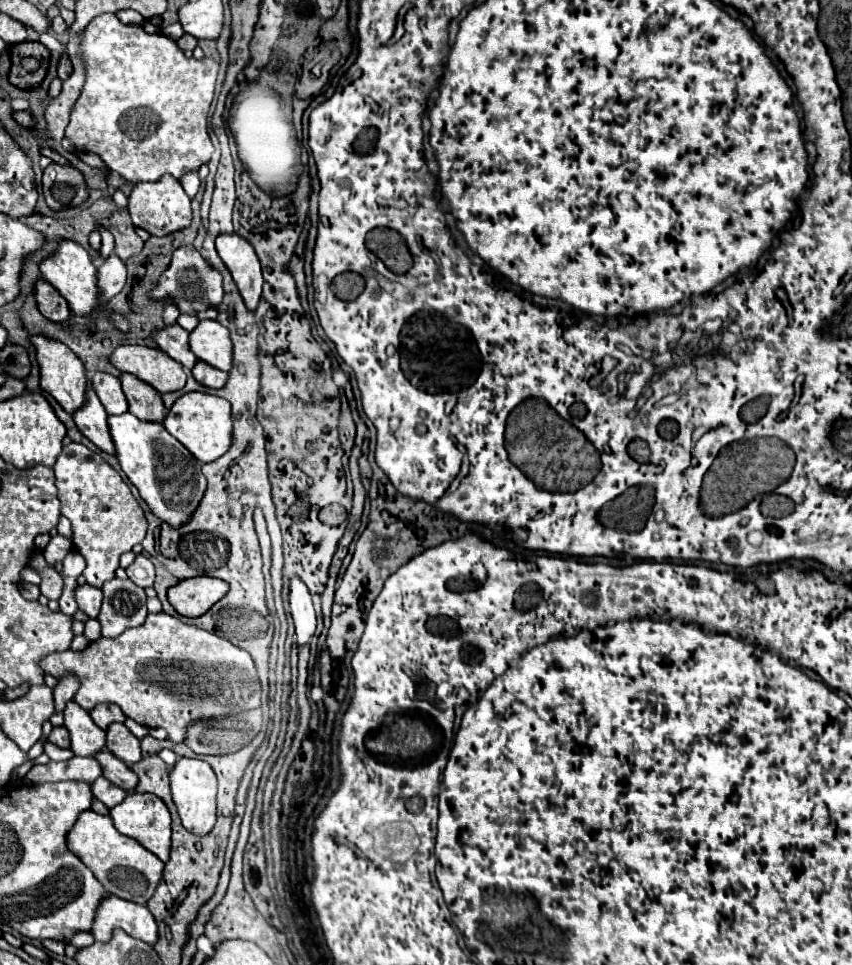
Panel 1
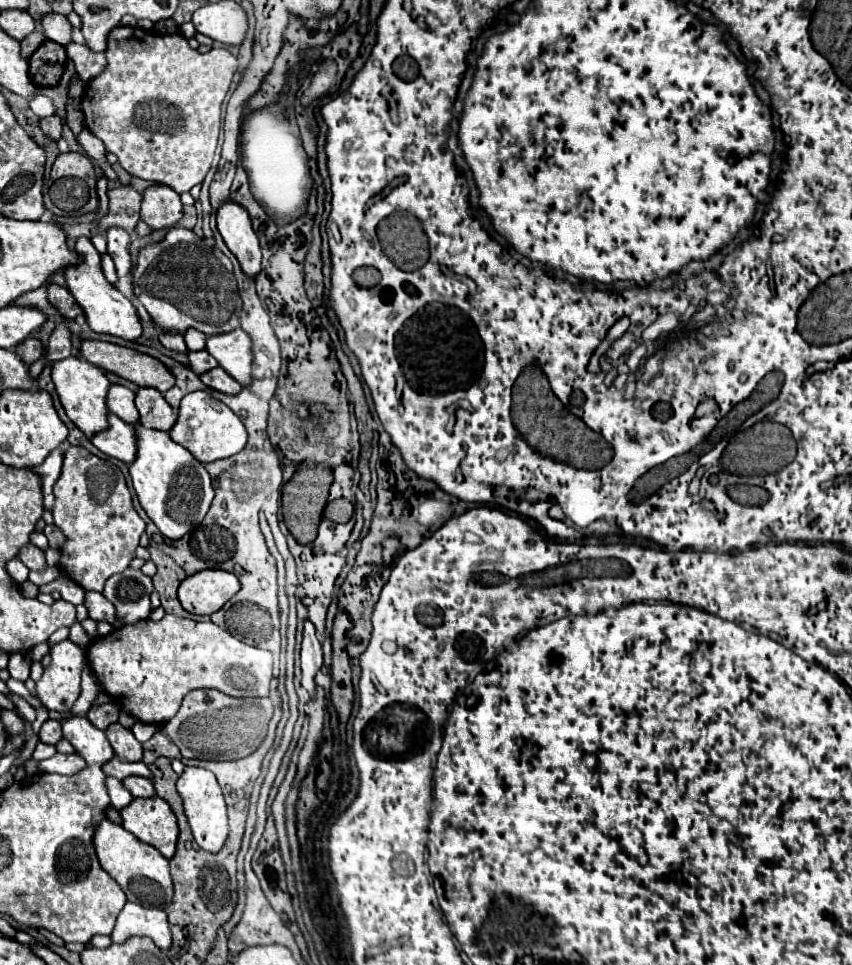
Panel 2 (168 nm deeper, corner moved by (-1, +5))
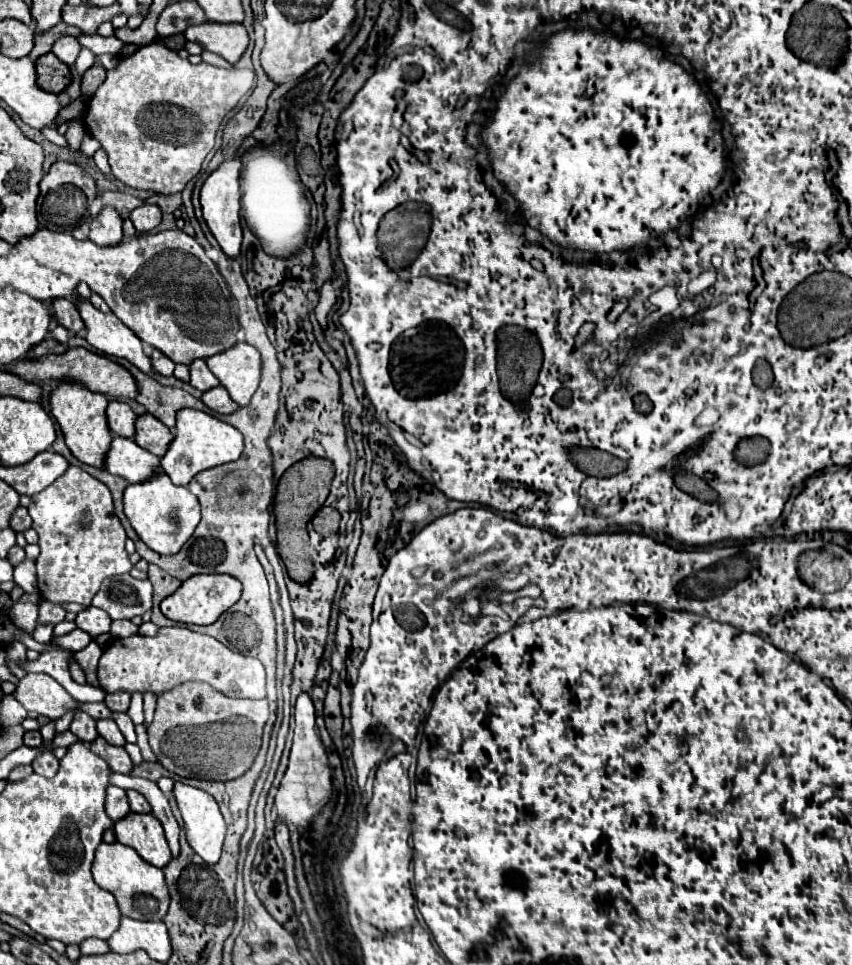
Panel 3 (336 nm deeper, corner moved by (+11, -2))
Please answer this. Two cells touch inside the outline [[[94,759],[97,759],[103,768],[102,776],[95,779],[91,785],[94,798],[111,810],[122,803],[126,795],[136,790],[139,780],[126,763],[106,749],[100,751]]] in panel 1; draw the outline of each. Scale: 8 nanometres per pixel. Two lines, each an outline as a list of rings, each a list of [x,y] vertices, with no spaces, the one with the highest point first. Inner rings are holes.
[[[100,751],[100,754],[94,756],[97,759],[101,768],[103,768],[102,776],[109,779],[111,783],[120,787],[126,793],[134,792],[139,783],[138,777],[133,770],[123,763],[121,759],[118,759],[113,753],[106,751]]]
[[[104,776],[95,779],[91,786],[94,798],[109,807],[109,810],[122,803],[125,796],[128,795],[128,793],[120,789],[120,787],[117,787],[117,785],[111,783],[111,781]]]

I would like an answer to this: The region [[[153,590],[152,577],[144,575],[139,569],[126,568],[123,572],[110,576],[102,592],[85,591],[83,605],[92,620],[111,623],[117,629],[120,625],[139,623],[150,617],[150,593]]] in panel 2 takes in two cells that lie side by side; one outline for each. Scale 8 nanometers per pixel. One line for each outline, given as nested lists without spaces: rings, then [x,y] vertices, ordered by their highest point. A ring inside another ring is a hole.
[[[126,568],[108,578],[102,594],[114,605],[116,619],[123,625],[139,623],[150,617],[150,593],[153,590],[152,577],[139,569]]]
[[[93,590],[85,591],[84,606],[88,610],[88,615],[96,622],[105,621],[111,623],[115,629],[120,627],[121,622],[116,619],[116,609],[110,601],[107,601],[102,592]]]

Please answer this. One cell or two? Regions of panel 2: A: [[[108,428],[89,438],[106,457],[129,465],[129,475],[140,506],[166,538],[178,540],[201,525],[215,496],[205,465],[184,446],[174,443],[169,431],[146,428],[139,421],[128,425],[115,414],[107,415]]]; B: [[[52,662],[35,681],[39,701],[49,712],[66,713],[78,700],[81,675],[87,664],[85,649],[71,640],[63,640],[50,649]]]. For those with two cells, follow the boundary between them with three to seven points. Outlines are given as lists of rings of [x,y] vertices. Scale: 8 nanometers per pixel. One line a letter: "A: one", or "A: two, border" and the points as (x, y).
A: two, border (131, 425), (136, 449), (129, 465)
B: one

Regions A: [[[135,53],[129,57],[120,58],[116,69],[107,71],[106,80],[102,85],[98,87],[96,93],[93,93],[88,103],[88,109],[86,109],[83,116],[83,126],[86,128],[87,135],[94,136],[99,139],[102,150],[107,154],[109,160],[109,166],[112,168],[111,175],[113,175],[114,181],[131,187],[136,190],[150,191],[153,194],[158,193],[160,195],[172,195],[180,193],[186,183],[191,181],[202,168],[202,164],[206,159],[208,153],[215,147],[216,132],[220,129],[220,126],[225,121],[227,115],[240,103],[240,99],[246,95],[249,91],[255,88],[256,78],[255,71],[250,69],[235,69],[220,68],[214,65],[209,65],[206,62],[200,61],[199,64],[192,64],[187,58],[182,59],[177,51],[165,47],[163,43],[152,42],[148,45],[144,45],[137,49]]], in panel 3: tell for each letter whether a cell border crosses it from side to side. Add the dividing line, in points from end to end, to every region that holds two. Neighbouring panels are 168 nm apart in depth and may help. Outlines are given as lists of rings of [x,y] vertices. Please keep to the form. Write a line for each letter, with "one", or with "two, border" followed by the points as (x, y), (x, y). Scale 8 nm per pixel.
A: one

